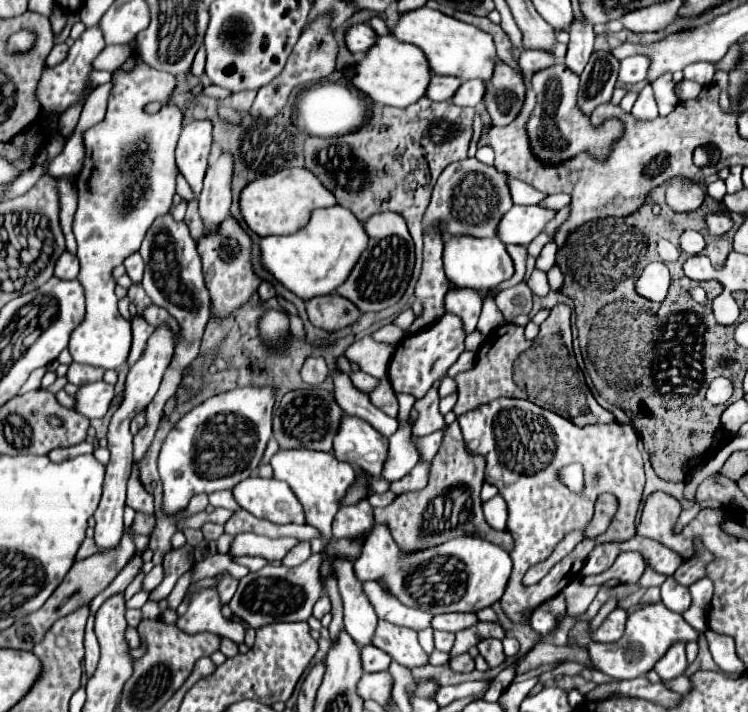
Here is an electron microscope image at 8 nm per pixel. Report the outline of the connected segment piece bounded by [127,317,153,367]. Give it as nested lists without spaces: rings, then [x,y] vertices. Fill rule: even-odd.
[[[135,317],[133,323],[131,323],[131,329],[133,329],[135,337],[133,337],[131,353],[129,353],[129,359],[127,359],[129,367],[133,367],[133,363],[137,363],[137,359],[141,357],[141,351],[145,349],[145,343],[147,343],[149,335],[153,333],[153,325],[149,325],[147,321],[143,321],[141,317]]]

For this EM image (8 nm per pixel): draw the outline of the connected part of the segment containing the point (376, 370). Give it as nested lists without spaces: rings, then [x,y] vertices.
[[[363,337],[361,341],[355,341],[347,349],[345,357],[349,363],[355,363],[363,373],[379,379],[387,375],[387,367],[393,351],[395,351],[395,345],[391,343],[379,343],[372,337]]]

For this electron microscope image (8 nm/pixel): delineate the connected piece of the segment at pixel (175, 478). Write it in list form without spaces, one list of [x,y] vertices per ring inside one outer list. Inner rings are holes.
[[[271,385],[237,387],[237,389],[225,391],[221,395],[213,395],[211,399],[193,407],[189,413],[185,413],[175,423],[175,427],[165,437],[161,451],[159,451],[159,459],[157,459],[157,469],[159,469],[161,483],[163,483],[161,511],[165,515],[175,517],[179,511],[185,511],[189,499],[197,493],[213,493],[213,491],[221,491],[221,489],[233,489],[239,481],[257,475],[259,461],[261,461],[267,441],[271,437],[275,391],[277,389]]]

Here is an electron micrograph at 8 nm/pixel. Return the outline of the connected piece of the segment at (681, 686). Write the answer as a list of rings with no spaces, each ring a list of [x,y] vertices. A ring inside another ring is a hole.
[[[682,675],[668,682],[663,682],[663,684],[668,689],[678,692],[682,695],[689,693],[691,690],[691,682],[685,675]]]

